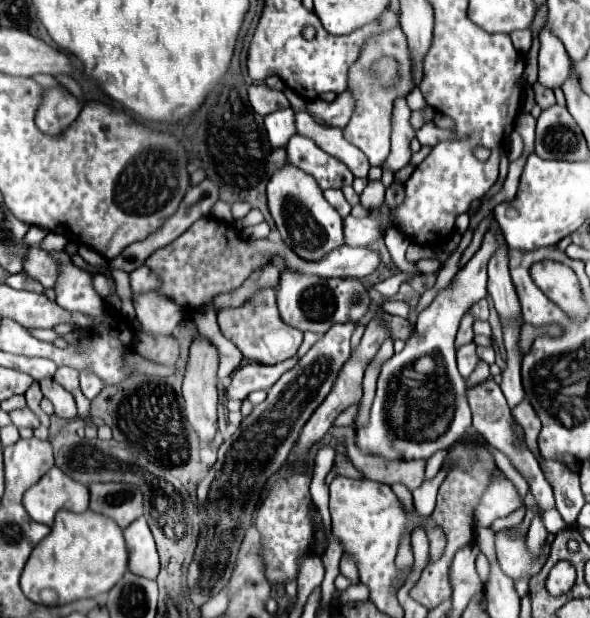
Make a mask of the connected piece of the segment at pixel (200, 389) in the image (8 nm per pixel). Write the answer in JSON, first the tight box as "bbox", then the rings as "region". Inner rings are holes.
{"bbox":[183,335,217,443],"region":[[[197,335],[191,345],[189,363],[183,379],[183,397],[185,397],[187,419],[193,431],[197,433],[199,441],[211,443],[217,433],[217,349],[201,335]]]}

